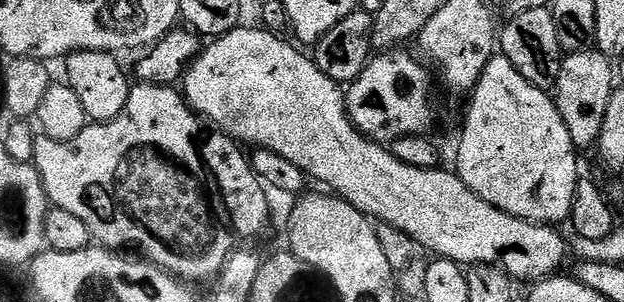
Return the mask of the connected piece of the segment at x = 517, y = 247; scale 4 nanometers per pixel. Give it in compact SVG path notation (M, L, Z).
M244 24L237 29L230 31L228 34L221 34L219 38L211 39L211 41L209 41L207 45L205 45L203 49L201 49L199 56L197 56L196 59L193 60L191 66L189 66L188 69L184 71L182 75L182 93L184 95L184 98L188 102L188 105L191 106L192 109L195 110L196 113L199 114L201 118L211 123L213 127L223 130L224 133L227 134L229 138L236 139L237 143L245 144L244 142L249 142L249 144L252 145L252 148L260 147L266 150L272 150L274 153L278 155L278 157L285 157L286 160L290 160L291 164L296 164L298 168L300 168L302 172L306 174L309 179L314 180L314 178L317 178L318 181L326 185L323 187L326 187L329 191L332 191L335 195L338 195L339 197L343 198L345 202L348 202L354 208L358 208L360 211L362 211L363 214L368 215L369 218L375 220L377 223L385 222L386 225L393 226L394 229L401 230L401 232L404 234L409 234L409 236L412 237L413 240L416 241L418 245L425 246L425 248L428 249L430 253L432 253L432 256L435 256L436 258L449 258L449 260L452 262L459 262L461 264L467 264L468 266L499 266L500 269L508 273L509 278L515 280L517 283L528 282L527 284L535 284L543 279L553 277L553 275L555 275L557 271L559 271L556 269L558 269L559 266L563 264L564 257L566 257L567 255L569 256L570 254L569 243L566 241L566 238L563 238L563 236L560 235L558 231L556 231L559 229L553 228L551 225L548 224L537 224L534 222L527 222L526 220L522 220L521 218L515 218L514 216L510 216L509 214L507 214L506 212L502 212L498 208L494 208L486 200L482 200L481 198L479 198L476 195L476 193L473 192L473 190L471 190L471 188L469 188L469 186L467 186L467 184L460 179L459 174L455 172L449 172L448 175L444 175L442 172L443 169L440 168L423 170L422 168L418 168L417 166L411 166L410 164L406 164L402 160L398 160L396 158L396 155L392 153L391 149L389 149L387 145L384 146L384 144L381 144L379 141L368 138L360 130L357 130L354 123L352 123L351 116L348 115L348 104L346 101L346 94L345 91L342 89L341 83L335 82L334 80L330 80L330 76L326 76L326 72L322 72L321 70L319 70L319 68L316 67L315 61L313 61L313 59L309 57L309 55L307 58L306 55L299 54L299 52L295 50L295 48L297 49L297 47L293 45L291 41L289 41L290 43L284 42L288 40L285 40L283 37L281 37L281 35L272 34L269 30L265 30L263 28L255 28L255 29L256 30L251 30L251 28L247 26L247 24Z

